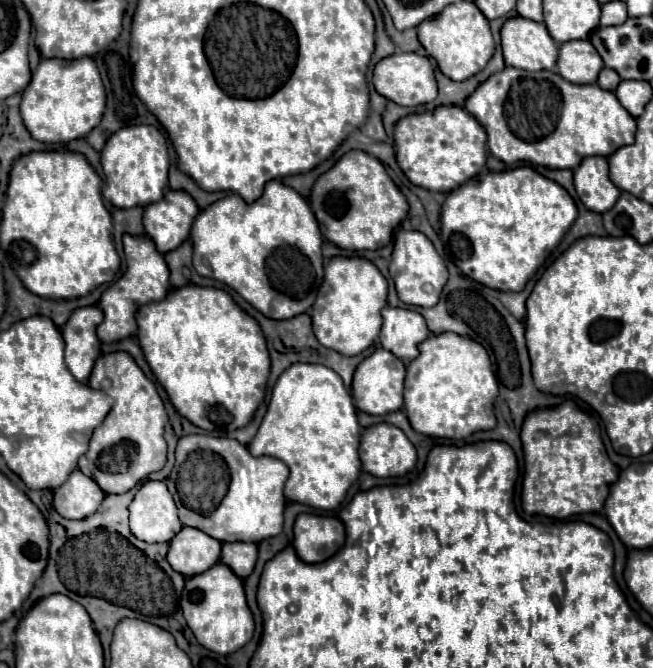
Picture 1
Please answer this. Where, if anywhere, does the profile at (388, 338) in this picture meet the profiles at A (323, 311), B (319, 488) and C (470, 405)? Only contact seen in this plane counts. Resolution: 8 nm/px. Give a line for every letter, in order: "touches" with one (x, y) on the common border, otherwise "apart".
A: touches (381, 324)
B: apart
C: touches (418, 348)

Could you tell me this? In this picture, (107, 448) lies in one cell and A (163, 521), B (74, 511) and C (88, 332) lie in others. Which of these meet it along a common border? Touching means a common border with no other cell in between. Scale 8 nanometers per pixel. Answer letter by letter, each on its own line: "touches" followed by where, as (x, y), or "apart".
A: touches (142, 482)
B: touches (92, 478)
C: touches (93, 367)

